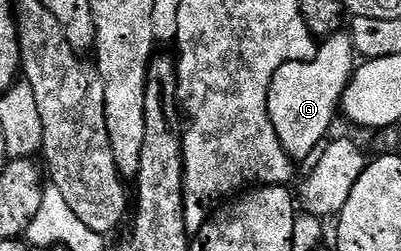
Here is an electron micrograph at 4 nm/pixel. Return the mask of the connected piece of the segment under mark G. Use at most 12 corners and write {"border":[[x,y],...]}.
{"border":[[340,31],[269,83],[281,147],[300,163],[324,144],[357,68]]}

